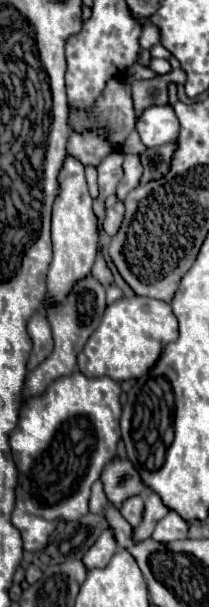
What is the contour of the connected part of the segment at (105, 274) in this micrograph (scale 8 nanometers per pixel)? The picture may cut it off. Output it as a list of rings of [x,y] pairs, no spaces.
[[[98,254],[98,258],[96,258],[96,264],[94,264],[94,268],[92,268],[92,274],[94,274],[104,286],[112,284],[112,274],[110,274],[110,270],[106,268],[106,262],[102,260],[100,254]]]

